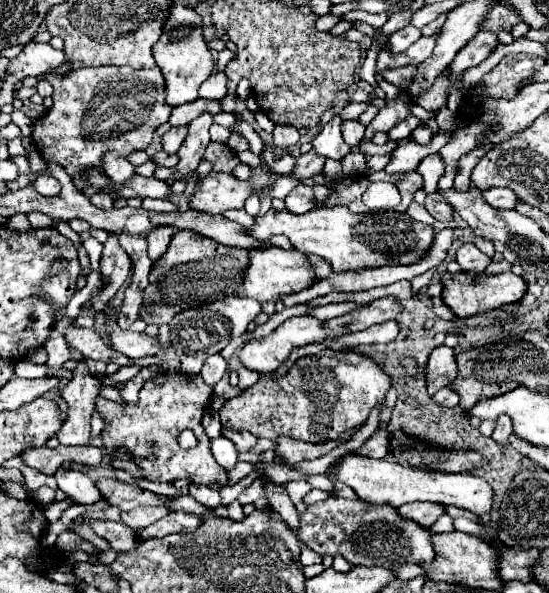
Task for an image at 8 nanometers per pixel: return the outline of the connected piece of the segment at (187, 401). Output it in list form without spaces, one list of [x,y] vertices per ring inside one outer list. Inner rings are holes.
[[[161,372],[155,378],[147,380],[139,390],[139,400],[135,404],[119,404],[99,396],[99,416],[105,422],[105,428],[101,432],[103,448],[111,456],[111,450],[115,450],[115,446],[127,446],[135,462],[139,462],[143,478],[151,482],[189,478],[195,484],[227,484],[227,470],[215,462],[210,449],[211,439],[207,438],[201,426],[201,416],[205,414],[211,396],[213,388],[203,382],[201,374],[191,376],[179,372]],[[185,428],[191,428],[199,440],[199,444],[191,450],[183,450],[177,442],[179,434]]]

